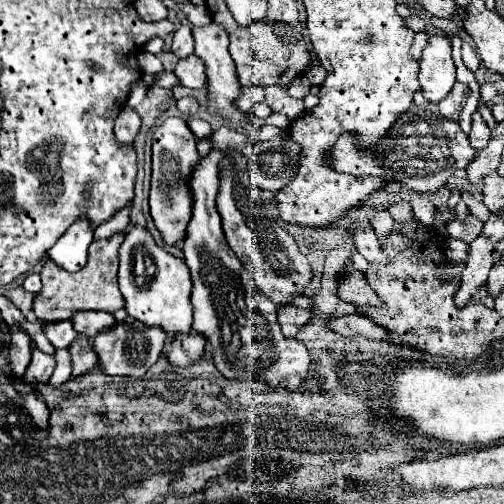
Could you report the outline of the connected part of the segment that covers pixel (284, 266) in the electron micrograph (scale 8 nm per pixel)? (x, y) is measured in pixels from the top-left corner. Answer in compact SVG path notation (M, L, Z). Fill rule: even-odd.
M223 125L217 133L211 135L213 147L229 151L221 161L221 187L217 197L217 209L223 219L225 241L233 249L233 253L241 259L243 267L253 275L257 289L267 295L277 307L291 305L291 301L303 295L309 285L313 271L305 255L301 255L295 239L281 227L281 221L273 217L273 213L259 199L261 189L255 189L249 181L249 165L243 147L247 147L247 135L241 129L231 129Z

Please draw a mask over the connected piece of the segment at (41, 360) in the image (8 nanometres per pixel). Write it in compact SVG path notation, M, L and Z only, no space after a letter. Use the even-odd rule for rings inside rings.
M33 349L33 359L27 367L27 373L25 373L23 381L27 385L33 385L33 387L39 385L39 383L47 383L53 369L55 369L55 359L51 355L39 351L39 349Z

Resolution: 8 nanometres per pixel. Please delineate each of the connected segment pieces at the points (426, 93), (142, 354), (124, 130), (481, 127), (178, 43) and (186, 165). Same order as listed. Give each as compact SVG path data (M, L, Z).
M443 33L429 35L429 45L421 57L419 71L423 97L439 103L455 85L455 63L451 59L451 39Z
M117 323L111 331L93 337L93 351L99 357L99 367L105 375L121 375L141 379L153 363L159 359L165 345L165 333L157 327L145 327L141 323Z
M125 107L125 111L121 111L119 117L115 119L115 137L117 137L117 141L119 143L123 141L125 145L131 143L137 137L139 129L141 129L139 113L133 107Z
M475 111L475 113L473 113L473 129L471 129L471 133L469 133L469 141L471 141L471 145L473 145L477 151L481 151L481 149L487 147L489 139L491 139L491 131L489 131L487 123L483 121L481 113Z
M181 25L175 33L173 33L173 47L171 51L177 55L177 57L189 57L193 53L193 35L191 35L191 29L187 25Z
M169 117L153 133L153 179L151 179L151 217L165 245L179 245L191 217L193 197L189 197L189 173L199 163L197 139L181 117Z

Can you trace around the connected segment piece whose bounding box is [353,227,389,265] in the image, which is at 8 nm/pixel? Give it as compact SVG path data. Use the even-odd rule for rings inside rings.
M371 227L357 229L357 231L353 233L353 237L355 237L355 243L357 243L357 251L359 251L369 263L375 263L375 265L387 265L387 263L389 263L389 257L379 249L377 235L373 233Z

